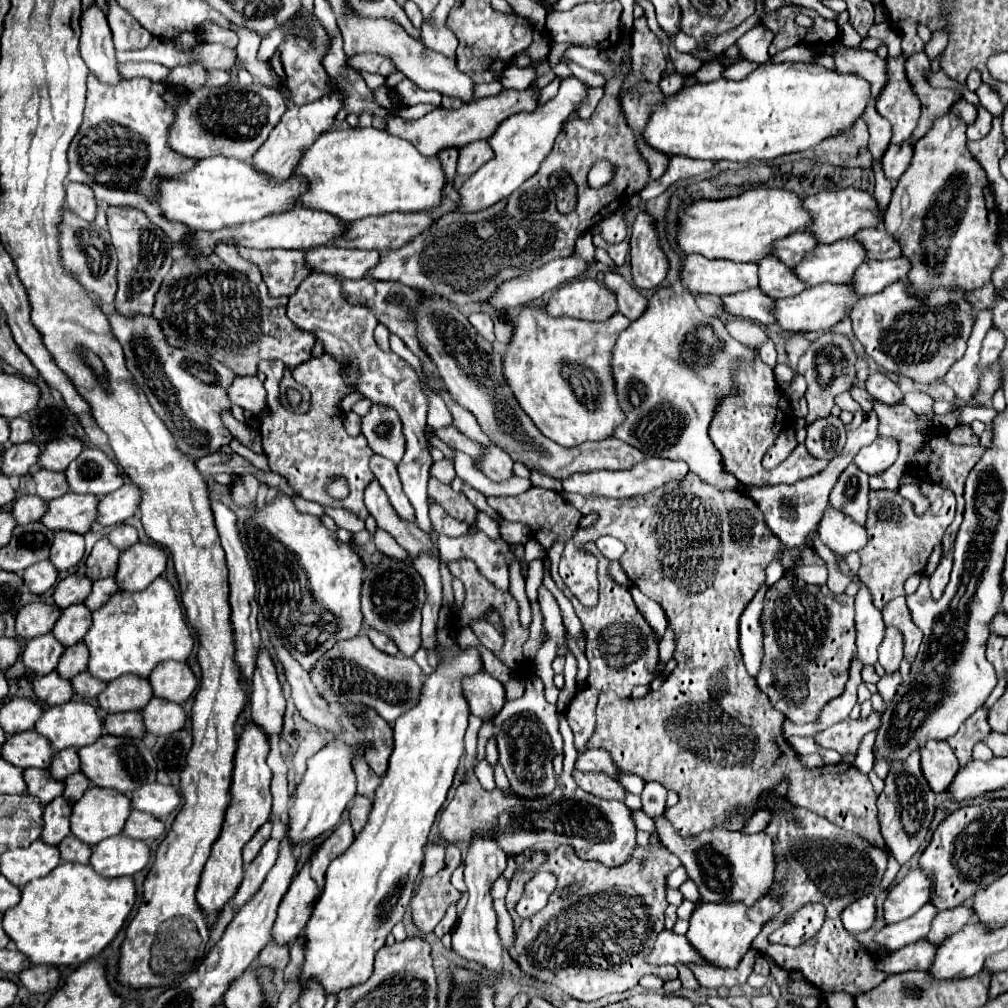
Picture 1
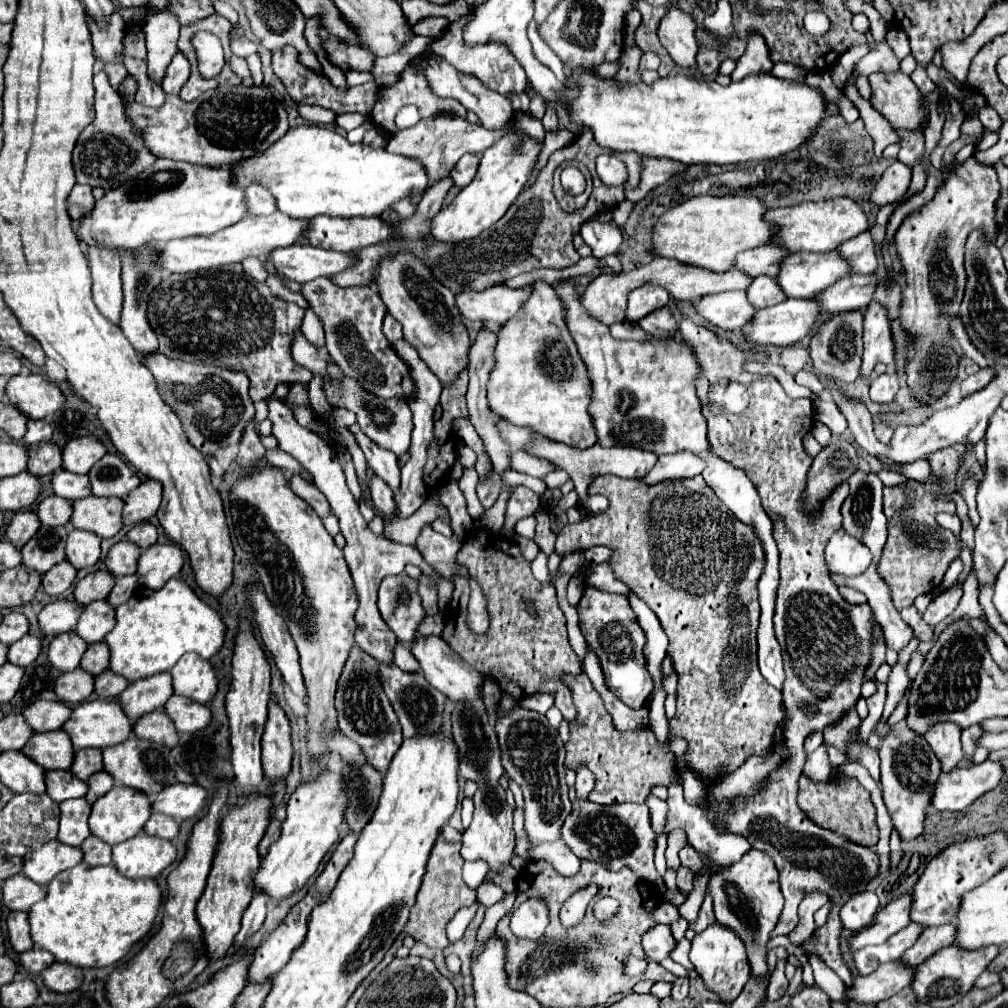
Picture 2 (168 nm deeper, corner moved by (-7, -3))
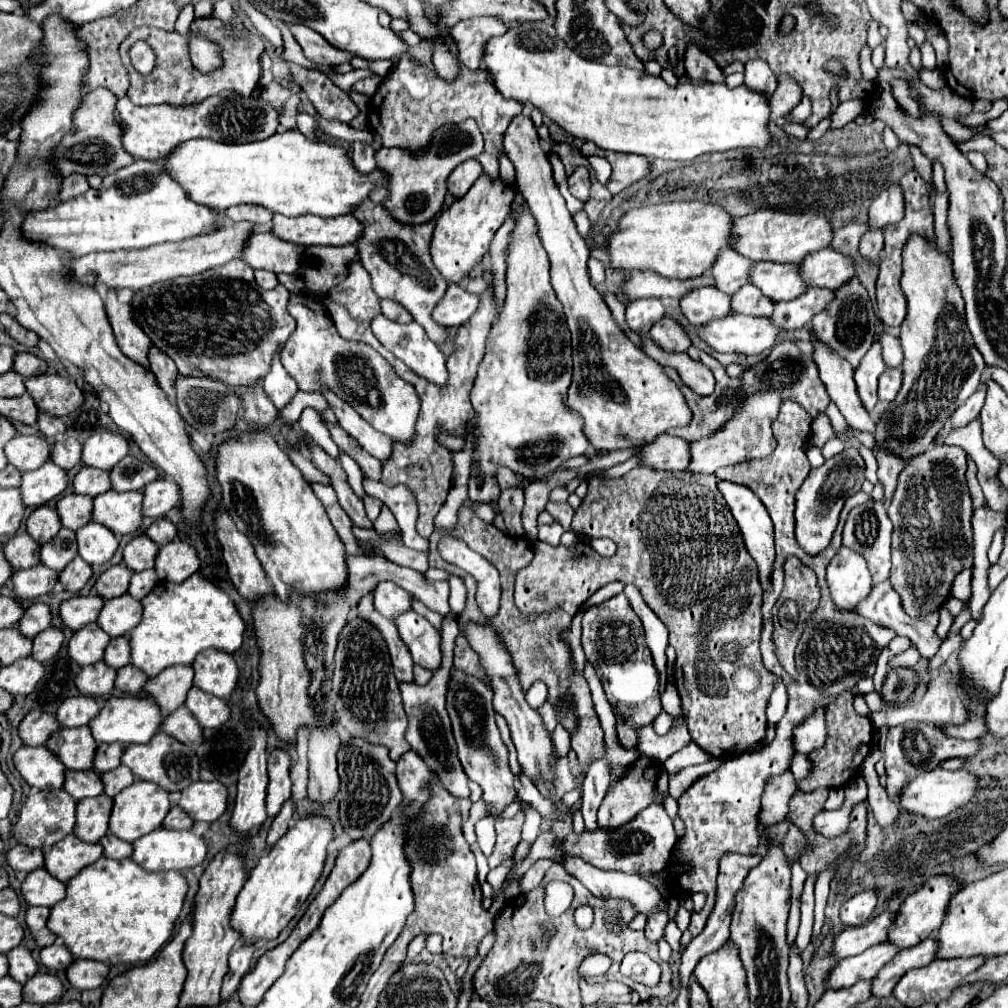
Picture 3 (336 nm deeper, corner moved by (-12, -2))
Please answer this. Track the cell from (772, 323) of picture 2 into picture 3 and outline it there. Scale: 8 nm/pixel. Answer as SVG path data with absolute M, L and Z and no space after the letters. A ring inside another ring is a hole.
M728 314L714 318L698 330L700 340L718 352L760 354L776 344L780 332L768 318L748 318L742 314Z

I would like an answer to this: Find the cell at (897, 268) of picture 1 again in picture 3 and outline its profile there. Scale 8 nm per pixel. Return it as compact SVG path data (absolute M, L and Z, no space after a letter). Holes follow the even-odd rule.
M810 288L788 302L774 302L774 314L770 316L772 324L780 330L798 330L810 322L832 300L832 290Z

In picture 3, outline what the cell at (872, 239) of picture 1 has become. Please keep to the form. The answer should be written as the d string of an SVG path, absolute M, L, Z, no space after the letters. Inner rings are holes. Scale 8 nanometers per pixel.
M824 248L818 252L808 254L800 264L800 276L804 278L804 284L808 288L830 288L834 290L836 286L842 286L842 282L846 282L848 278L852 278L854 272L854 262L832 250L832 248Z

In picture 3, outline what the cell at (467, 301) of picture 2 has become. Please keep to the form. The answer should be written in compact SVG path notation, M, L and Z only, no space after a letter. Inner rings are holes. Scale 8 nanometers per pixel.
M448 286L442 300L432 310L432 318L444 328L460 328L476 312L476 306L476 294L468 294L462 286Z

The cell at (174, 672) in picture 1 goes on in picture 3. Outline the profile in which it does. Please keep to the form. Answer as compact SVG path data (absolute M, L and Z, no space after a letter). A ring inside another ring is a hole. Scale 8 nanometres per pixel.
M208 648L196 656L194 666L194 686L200 686L204 692L228 700L238 684L238 664L232 654Z

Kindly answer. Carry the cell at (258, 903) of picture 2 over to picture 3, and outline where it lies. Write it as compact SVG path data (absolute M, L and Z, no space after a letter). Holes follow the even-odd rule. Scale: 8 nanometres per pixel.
M240 946L240 948L232 950L232 954L230 954L230 970L224 976L224 984L222 984L222 992L220 992L222 1000L228 1000L238 990L238 984L240 984L242 976L250 970L252 952L254 952L254 946Z

